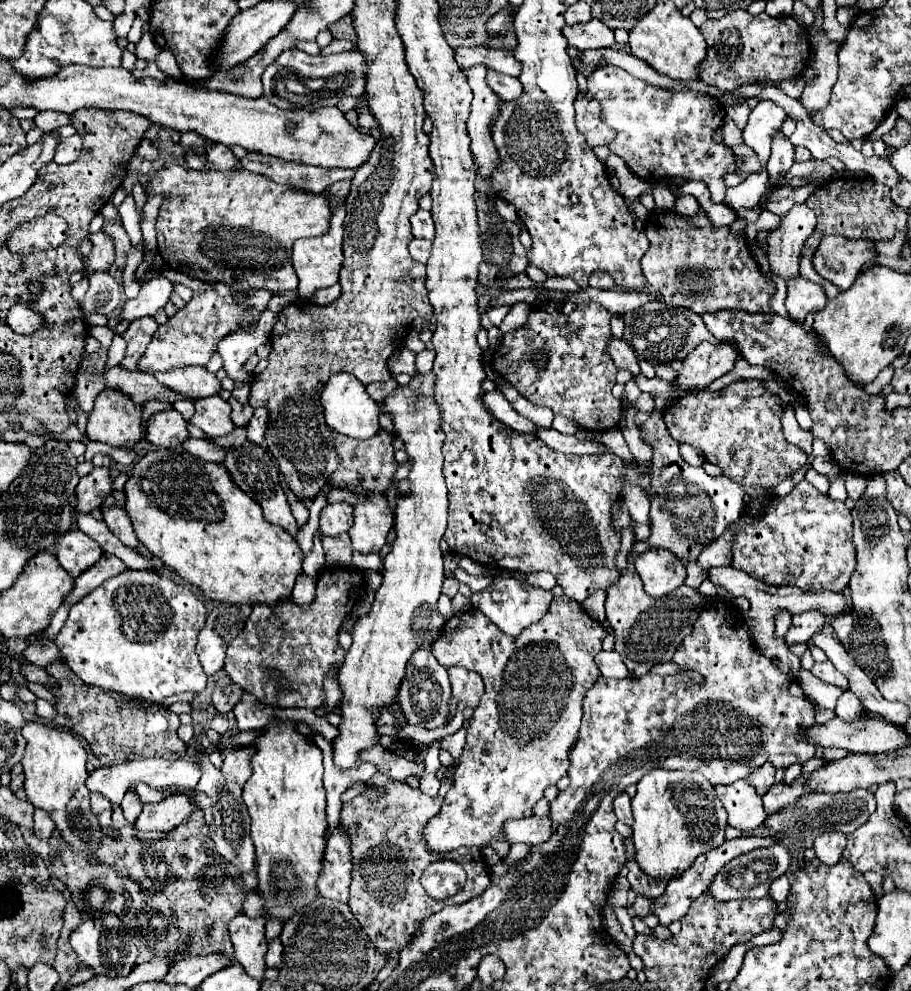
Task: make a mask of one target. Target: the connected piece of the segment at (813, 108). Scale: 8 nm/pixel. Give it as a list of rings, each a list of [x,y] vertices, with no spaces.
[[[810,32],[812,36],[812,60],[814,78],[806,82],[806,88],[800,96],[802,106],[808,112],[818,112],[828,106],[830,90],[838,74],[838,44],[832,44],[824,32]]]

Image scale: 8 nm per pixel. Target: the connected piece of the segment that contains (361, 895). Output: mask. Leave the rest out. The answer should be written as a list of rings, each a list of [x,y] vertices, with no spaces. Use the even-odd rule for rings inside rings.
[[[376,774],[372,776],[370,784],[386,784],[386,792],[390,792],[390,796],[386,796],[386,800],[376,800],[374,804],[366,804],[362,796],[356,796],[352,802],[342,806],[340,824],[346,824],[346,828],[354,832],[354,876],[348,906],[360,922],[362,930],[368,934],[376,952],[392,954],[400,952],[402,948],[406,948],[406,944],[410,944],[416,928],[430,914],[442,910],[446,904],[464,904],[470,898],[482,894],[488,888],[490,878],[480,854],[466,856],[466,848],[460,848],[450,854],[426,852],[426,846],[422,844],[422,826],[426,826],[428,820],[438,814],[438,808],[442,806],[440,796],[426,796],[420,790],[410,788],[408,784],[390,784],[386,776]],[[440,858],[458,860],[468,872],[468,880],[462,892],[442,902],[430,898],[420,884],[424,868],[432,860]]]

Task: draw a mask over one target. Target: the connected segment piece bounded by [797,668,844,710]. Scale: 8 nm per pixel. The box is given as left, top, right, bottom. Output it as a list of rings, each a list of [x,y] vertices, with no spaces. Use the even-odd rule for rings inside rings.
[[[803,668],[798,672],[797,680],[800,682],[804,694],[810,696],[810,700],[814,702],[814,705],[826,709],[834,710],[838,696],[844,692],[838,686],[832,686],[832,684],[822,682],[820,678],[812,676],[810,671],[804,670]]]

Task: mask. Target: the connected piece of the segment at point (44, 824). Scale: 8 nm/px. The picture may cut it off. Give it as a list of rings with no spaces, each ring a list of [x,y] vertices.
[[[34,812],[34,834],[38,838],[50,838],[54,832],[54,822],[50,820],[50,816],[46,816],[46,812]]]

